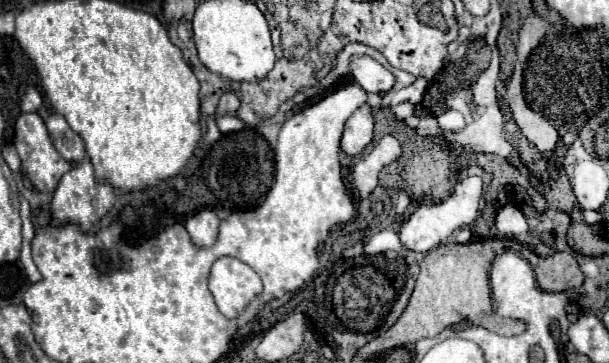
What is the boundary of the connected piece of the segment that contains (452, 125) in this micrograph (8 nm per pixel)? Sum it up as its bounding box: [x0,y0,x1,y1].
[437,110,465,132]

